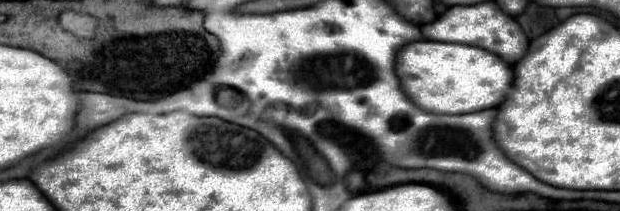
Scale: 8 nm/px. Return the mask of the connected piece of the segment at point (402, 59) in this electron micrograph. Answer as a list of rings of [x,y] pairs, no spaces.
[[[418,40],[402,46],[396,54],[396,76],[404,94],[422,110],[432,114],[468,114],[496,108],[512,86],[512,66],[496,54],[466,46]]]

